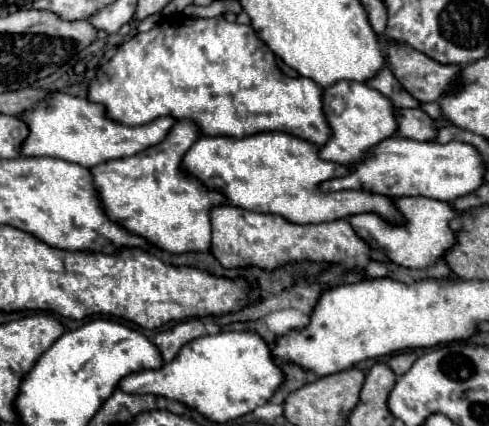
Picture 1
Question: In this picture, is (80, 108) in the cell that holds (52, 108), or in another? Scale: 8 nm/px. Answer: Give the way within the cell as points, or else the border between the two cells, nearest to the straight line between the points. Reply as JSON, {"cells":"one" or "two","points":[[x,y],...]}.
{"cells":"one","points":[[66,104]]}

